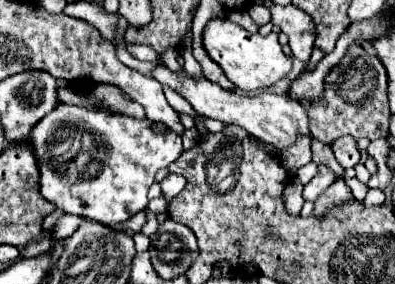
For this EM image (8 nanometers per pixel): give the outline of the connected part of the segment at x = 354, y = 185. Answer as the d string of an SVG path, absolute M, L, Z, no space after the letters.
M356 177L345 181L350 189L352 189L355 199L362 202L365 199L369 188L364 183L360 182Z

